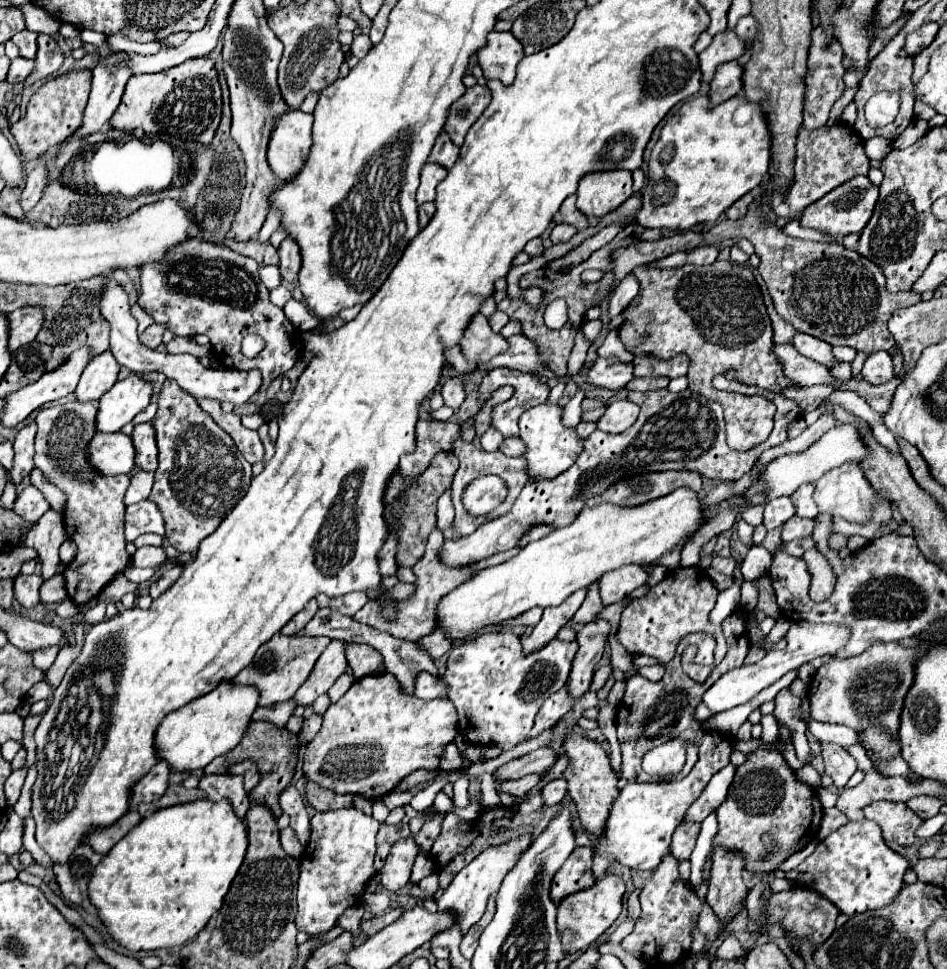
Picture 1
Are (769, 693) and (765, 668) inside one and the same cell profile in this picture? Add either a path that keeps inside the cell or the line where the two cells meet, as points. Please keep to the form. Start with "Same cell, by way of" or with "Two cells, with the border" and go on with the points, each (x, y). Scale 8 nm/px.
Two cells, with the border (733, 709), (753, 699), (762, 689), (766, 689), (766, 687), (776, 683), (789, 671), (798, 669)

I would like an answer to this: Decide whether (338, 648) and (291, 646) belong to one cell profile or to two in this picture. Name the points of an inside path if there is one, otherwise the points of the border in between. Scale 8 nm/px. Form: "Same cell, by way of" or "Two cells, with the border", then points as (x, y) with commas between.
Two cells, with the border (292, 699), (296, 691), (310, 676), (318, 657), (324, 652), (324, 649), (330, 644), (331, 640)

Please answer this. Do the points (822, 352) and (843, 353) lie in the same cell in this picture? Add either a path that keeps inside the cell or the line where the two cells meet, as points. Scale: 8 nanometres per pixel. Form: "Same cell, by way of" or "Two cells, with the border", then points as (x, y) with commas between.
Two cells, with the border (833, 346), (833, 355), (841, 362)

